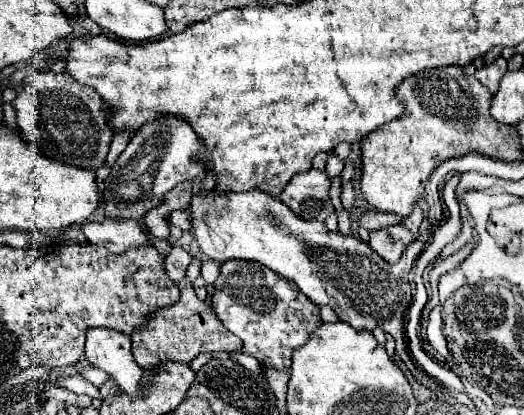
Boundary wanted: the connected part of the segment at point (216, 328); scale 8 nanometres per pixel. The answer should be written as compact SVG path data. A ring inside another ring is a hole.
M182 278L178 286L180 286L180 300L168 308L162 308L160 312L154 312L152 320L144 328L136 330L136 334L132 334L132 354L134 360L140 364L140 368L144 370L152 368L154 364L166 358L192 362L192 358L198 356L200 352L214 352L214 350L238 352L242 348L242 340L224 328L212 306L196 298L190 280Z

